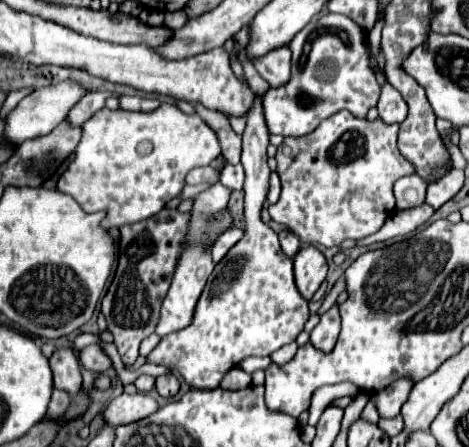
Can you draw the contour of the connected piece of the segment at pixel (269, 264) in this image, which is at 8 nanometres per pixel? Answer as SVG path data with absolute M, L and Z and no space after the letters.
M260 96L246 116L242 140L242 166L246 170L244 236L216 264L196 304L192 322L184 330L164 336L146 358L146 362L178 370L192 388L218 388L224 374L244 358L270 356L284 344L294 342L310 316L308 300L298 294L294 284L292 260L282 254L278 234L260 216L270 180L270 168L266 164L268 130L264 126Z

